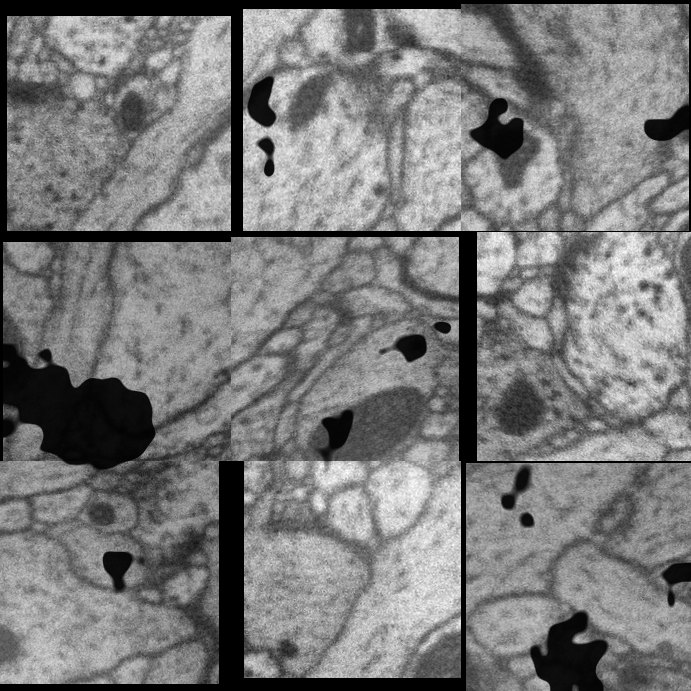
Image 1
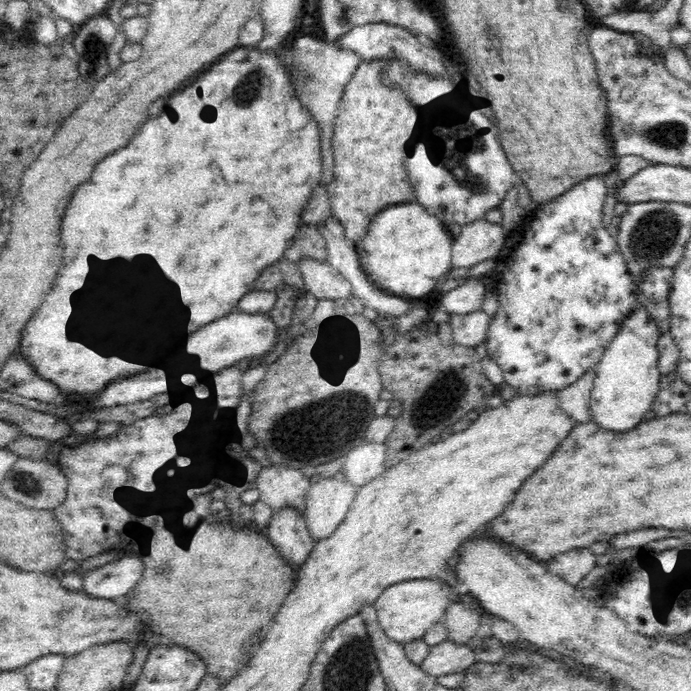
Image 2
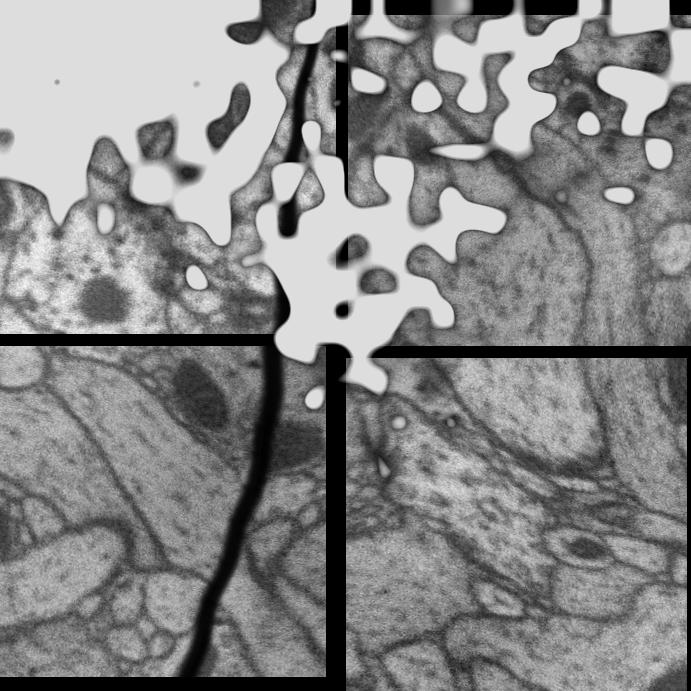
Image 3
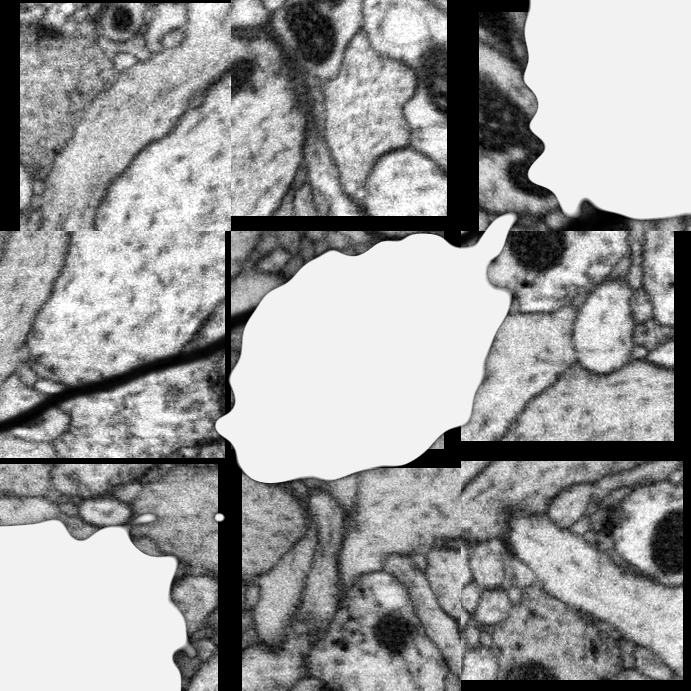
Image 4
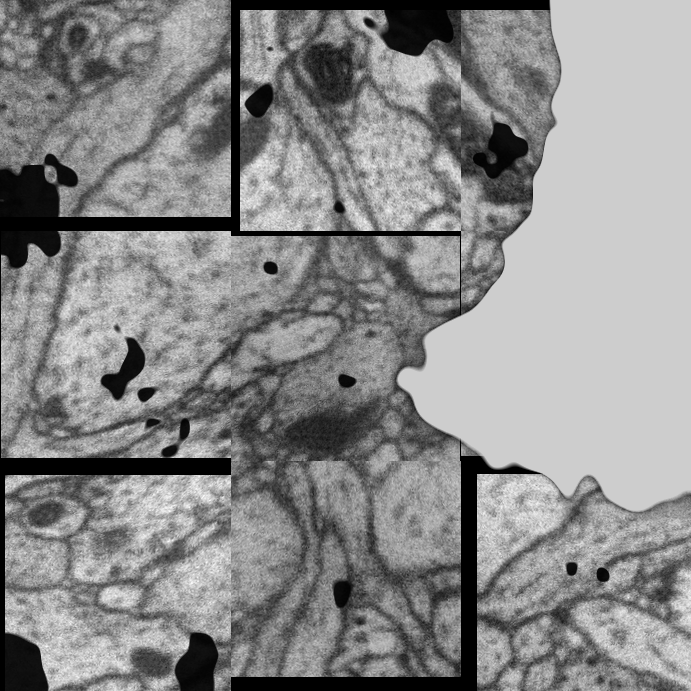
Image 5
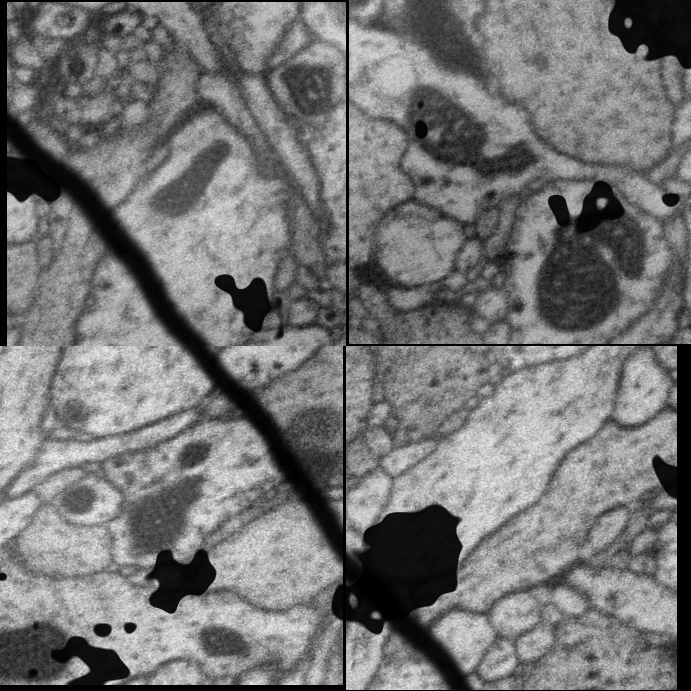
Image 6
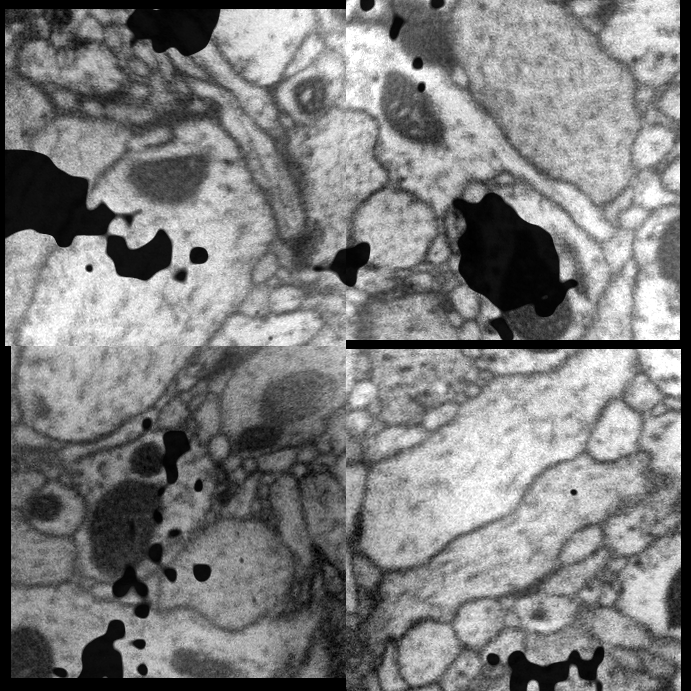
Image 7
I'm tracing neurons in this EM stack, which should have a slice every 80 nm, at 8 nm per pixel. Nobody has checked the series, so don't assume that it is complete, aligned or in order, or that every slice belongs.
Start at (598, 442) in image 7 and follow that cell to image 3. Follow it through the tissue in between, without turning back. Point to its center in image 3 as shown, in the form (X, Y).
(10, 360)

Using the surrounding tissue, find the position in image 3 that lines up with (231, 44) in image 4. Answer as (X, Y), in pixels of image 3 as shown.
(436, 125)

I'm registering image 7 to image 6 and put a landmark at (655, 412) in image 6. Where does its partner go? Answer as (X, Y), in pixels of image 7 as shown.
(634, 446)

